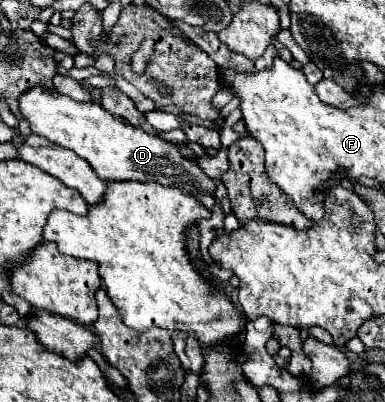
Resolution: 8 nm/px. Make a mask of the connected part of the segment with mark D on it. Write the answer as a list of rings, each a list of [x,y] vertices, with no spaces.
[[[35,86],[19,98],[19,108],[29,122],[33,134],[51,140],[63,148],[73,150],[85,158],[97,176],[105,182],[157,182],[161,186],[173,186],[185,190],[185,194],[213,194],[215,182],[189,158],[179,152],[179,146],[159,136],[133,128],[123,118],[113,116],[97,102],[77,102],[55,90]]]

